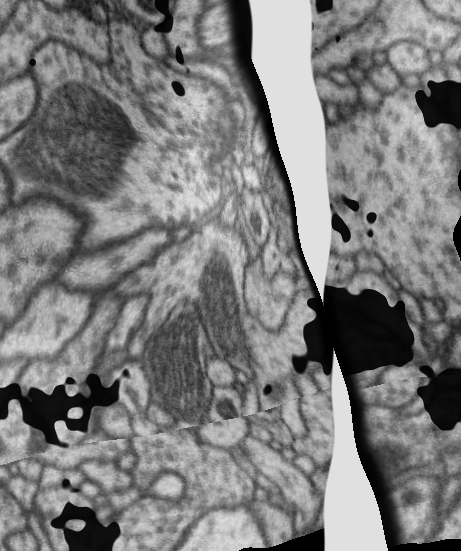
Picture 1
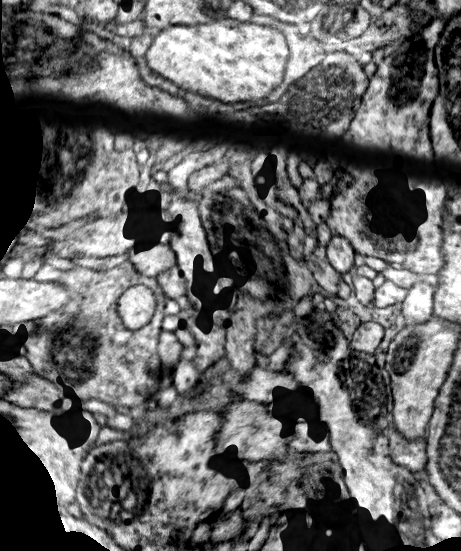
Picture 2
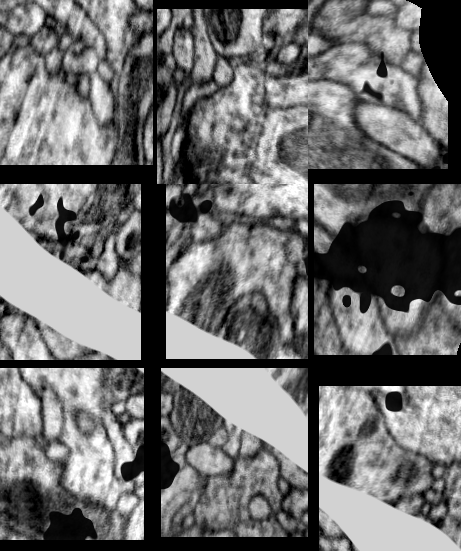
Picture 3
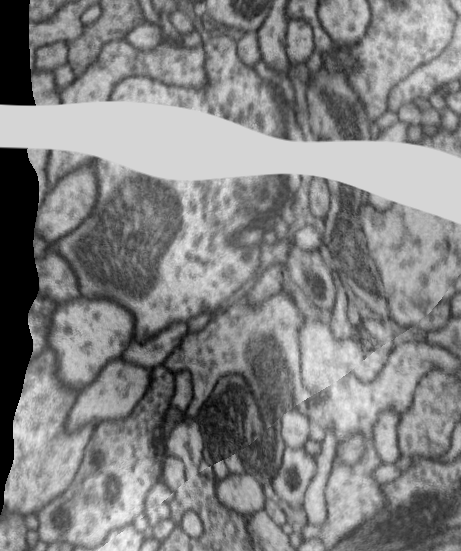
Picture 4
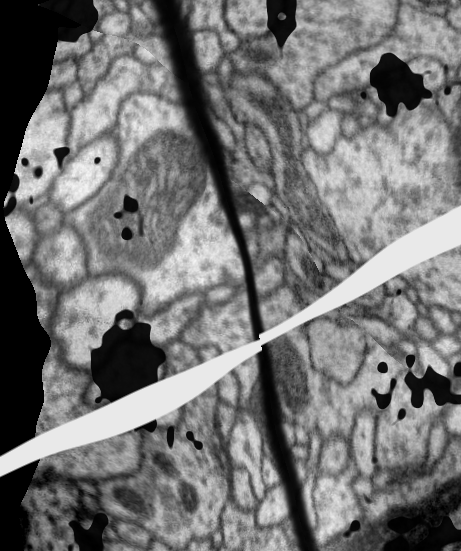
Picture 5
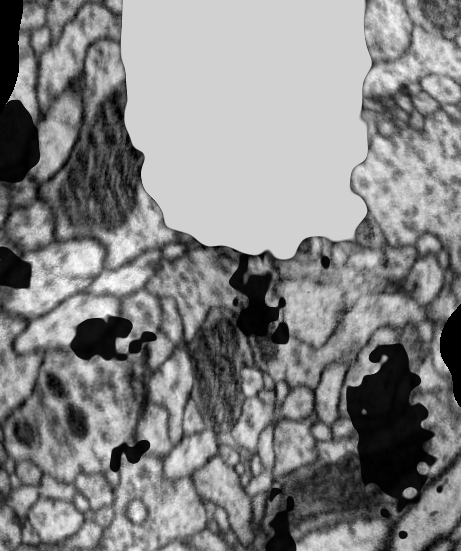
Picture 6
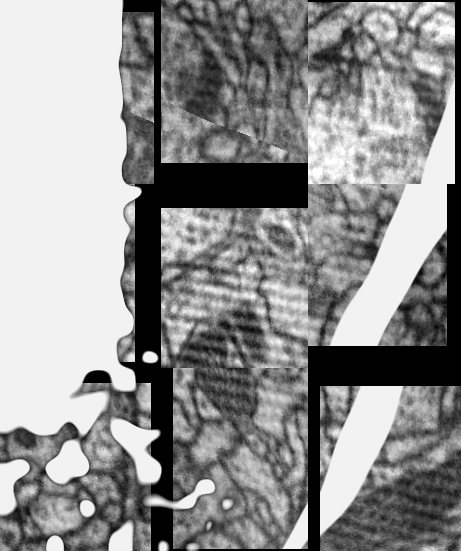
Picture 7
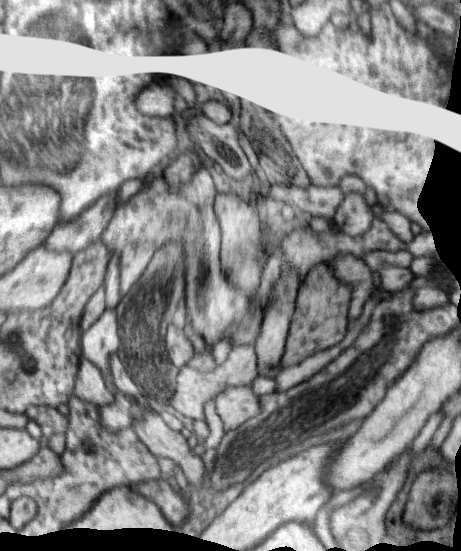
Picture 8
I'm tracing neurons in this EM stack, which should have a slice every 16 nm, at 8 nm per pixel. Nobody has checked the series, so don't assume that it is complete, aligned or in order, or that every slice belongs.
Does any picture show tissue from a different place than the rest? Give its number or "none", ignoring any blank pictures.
2

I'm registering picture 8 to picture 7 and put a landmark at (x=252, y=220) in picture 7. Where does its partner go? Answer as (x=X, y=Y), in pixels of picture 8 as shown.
(x=197, y=133)

